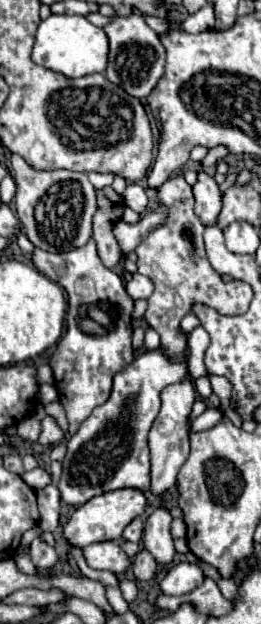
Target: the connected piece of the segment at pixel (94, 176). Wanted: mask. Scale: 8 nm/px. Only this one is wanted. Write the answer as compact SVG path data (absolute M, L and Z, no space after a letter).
M90 172L90 174L88 174L88 178L90 178L90 182L94 184L94 188L96 188L96 190L100 190L100 188L104 188L104 186L112 184L112 180L114 180L114 176L112 176L112 174L108 174L108 172Z

